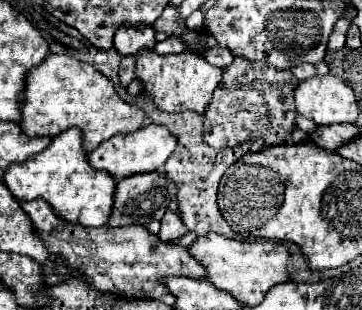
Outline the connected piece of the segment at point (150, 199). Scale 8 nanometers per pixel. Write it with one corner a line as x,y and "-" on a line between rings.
137,173
117,183
115,191
115,203
113,213
109,219
111,227
123,227
123,225
149,225
153,219
161,219
167,211
169,203
177,195
177,185
169,177
161,173

